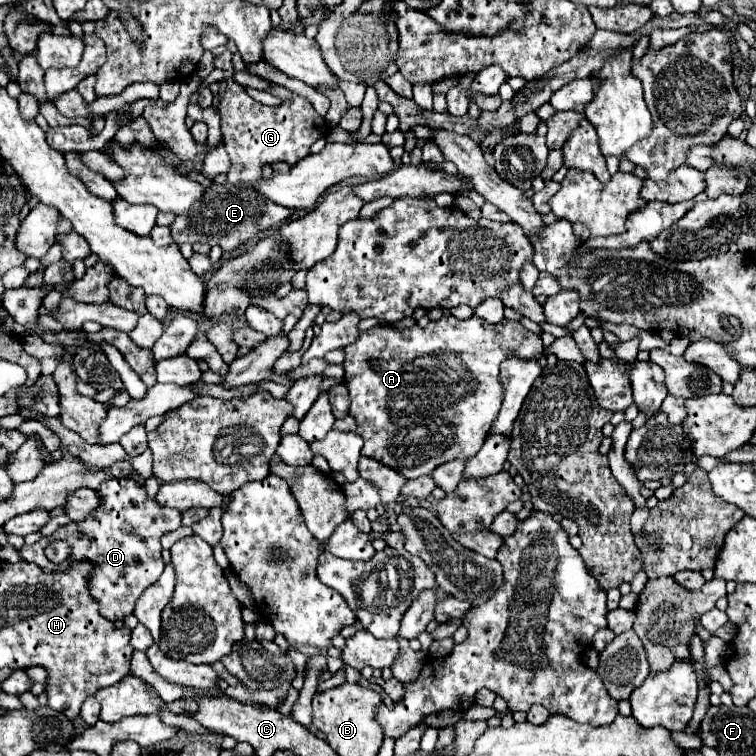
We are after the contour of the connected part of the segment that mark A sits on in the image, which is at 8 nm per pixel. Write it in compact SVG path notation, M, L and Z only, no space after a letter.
M444 315L426 327L376 327L360 331L358 339L346 347L344 367L352 399L350 415L356 419L356 431L364 439L362 455L384 463L408 481L430 475L442 463L474 457L488 435L488 425L492 425L500 409L500 363L508 355L534 357L540 351L540 335L518 325L518 321L488 323L476 315L470 319Z

